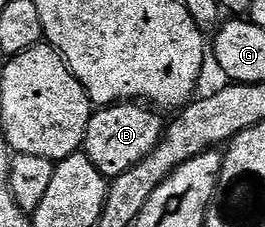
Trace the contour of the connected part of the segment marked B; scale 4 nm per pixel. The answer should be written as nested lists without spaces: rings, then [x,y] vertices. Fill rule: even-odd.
[[[119,102],[115,106],[98,109],[90,113],[83,152],[106,180],[118,178],[123,172],[135,168],[139,160],[157,147],[163,133],[160,116],[156,109],[137,102]]]

